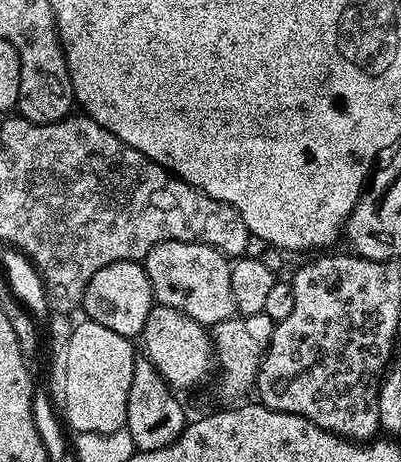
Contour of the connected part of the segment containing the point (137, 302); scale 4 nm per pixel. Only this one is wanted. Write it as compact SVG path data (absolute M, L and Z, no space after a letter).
M128 259L103 265L87 285L81 298L84 318L91 323L107 325L114 333L130 337L140 336L143 325L147 325L147 313L155 305L151 281L140 262Z

